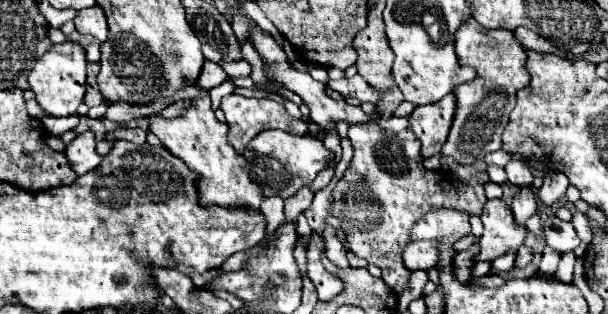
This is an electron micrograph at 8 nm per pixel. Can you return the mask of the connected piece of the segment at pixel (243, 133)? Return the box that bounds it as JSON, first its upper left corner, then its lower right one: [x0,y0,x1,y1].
[222,95,308,153]

